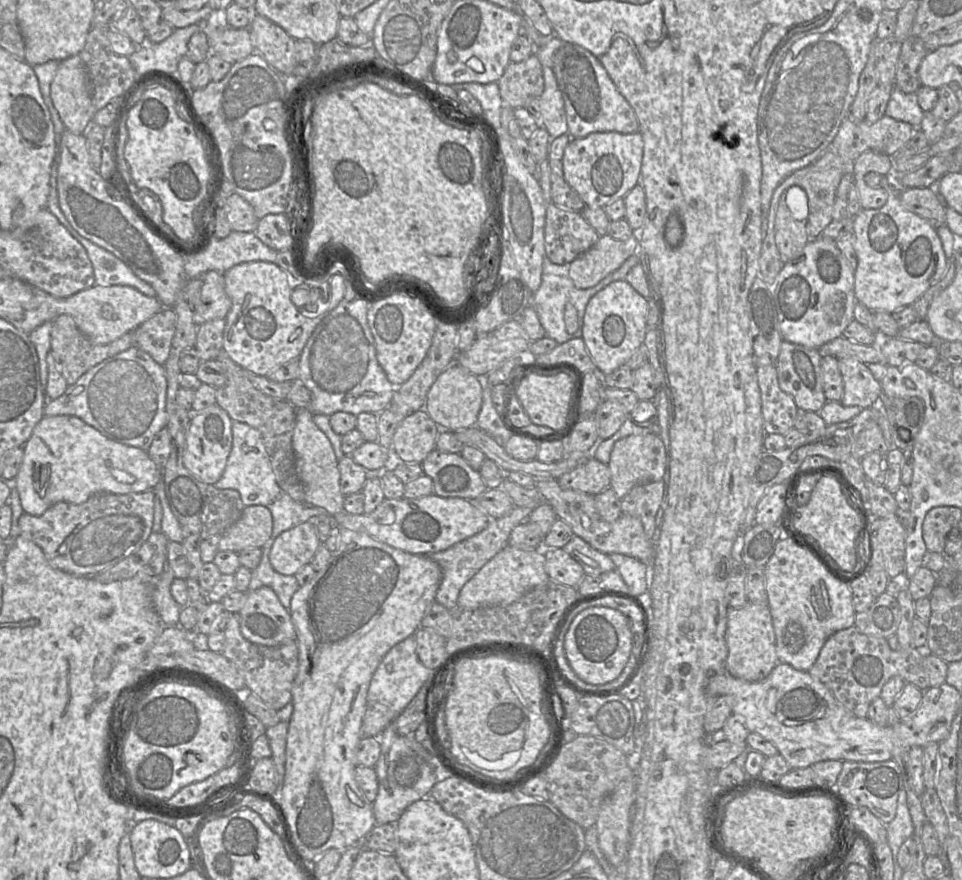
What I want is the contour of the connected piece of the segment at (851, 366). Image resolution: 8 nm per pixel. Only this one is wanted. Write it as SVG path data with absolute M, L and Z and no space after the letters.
M851 357L839 358L838 367L844 383L843 405L867 408L883 400L881 383L867 364Z

